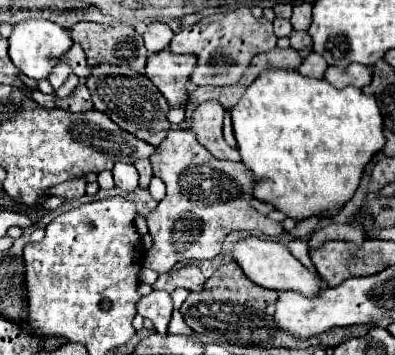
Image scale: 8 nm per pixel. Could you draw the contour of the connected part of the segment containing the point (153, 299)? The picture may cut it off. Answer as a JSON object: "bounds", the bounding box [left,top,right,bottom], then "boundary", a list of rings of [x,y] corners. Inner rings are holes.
{"bounds":[137,291,173,335],"boundary":[[[153,291],[151,295],[141,297],[137,301],[137,311],[139,311],[139,315],[143,315],[143,317],[153,321],[157,333],[165,335],[169,319],[171,319],[171,313],[173,313],[171,295],[167,291]]]}

